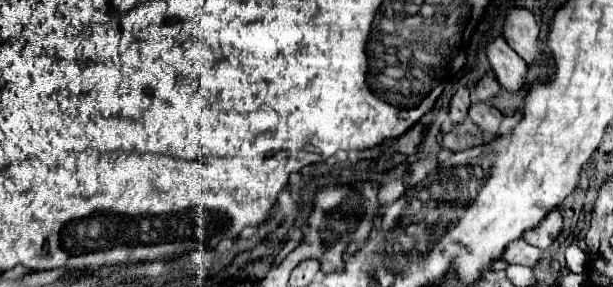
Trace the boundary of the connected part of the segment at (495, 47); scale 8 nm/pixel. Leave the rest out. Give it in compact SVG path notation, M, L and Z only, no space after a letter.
M495 37L485 45L487 59L493 67L493 73L497 81L507 89L507 91L517 91L525 85L525 75L527 75L527 65L521 61L521 57L507 45L505 37Z

